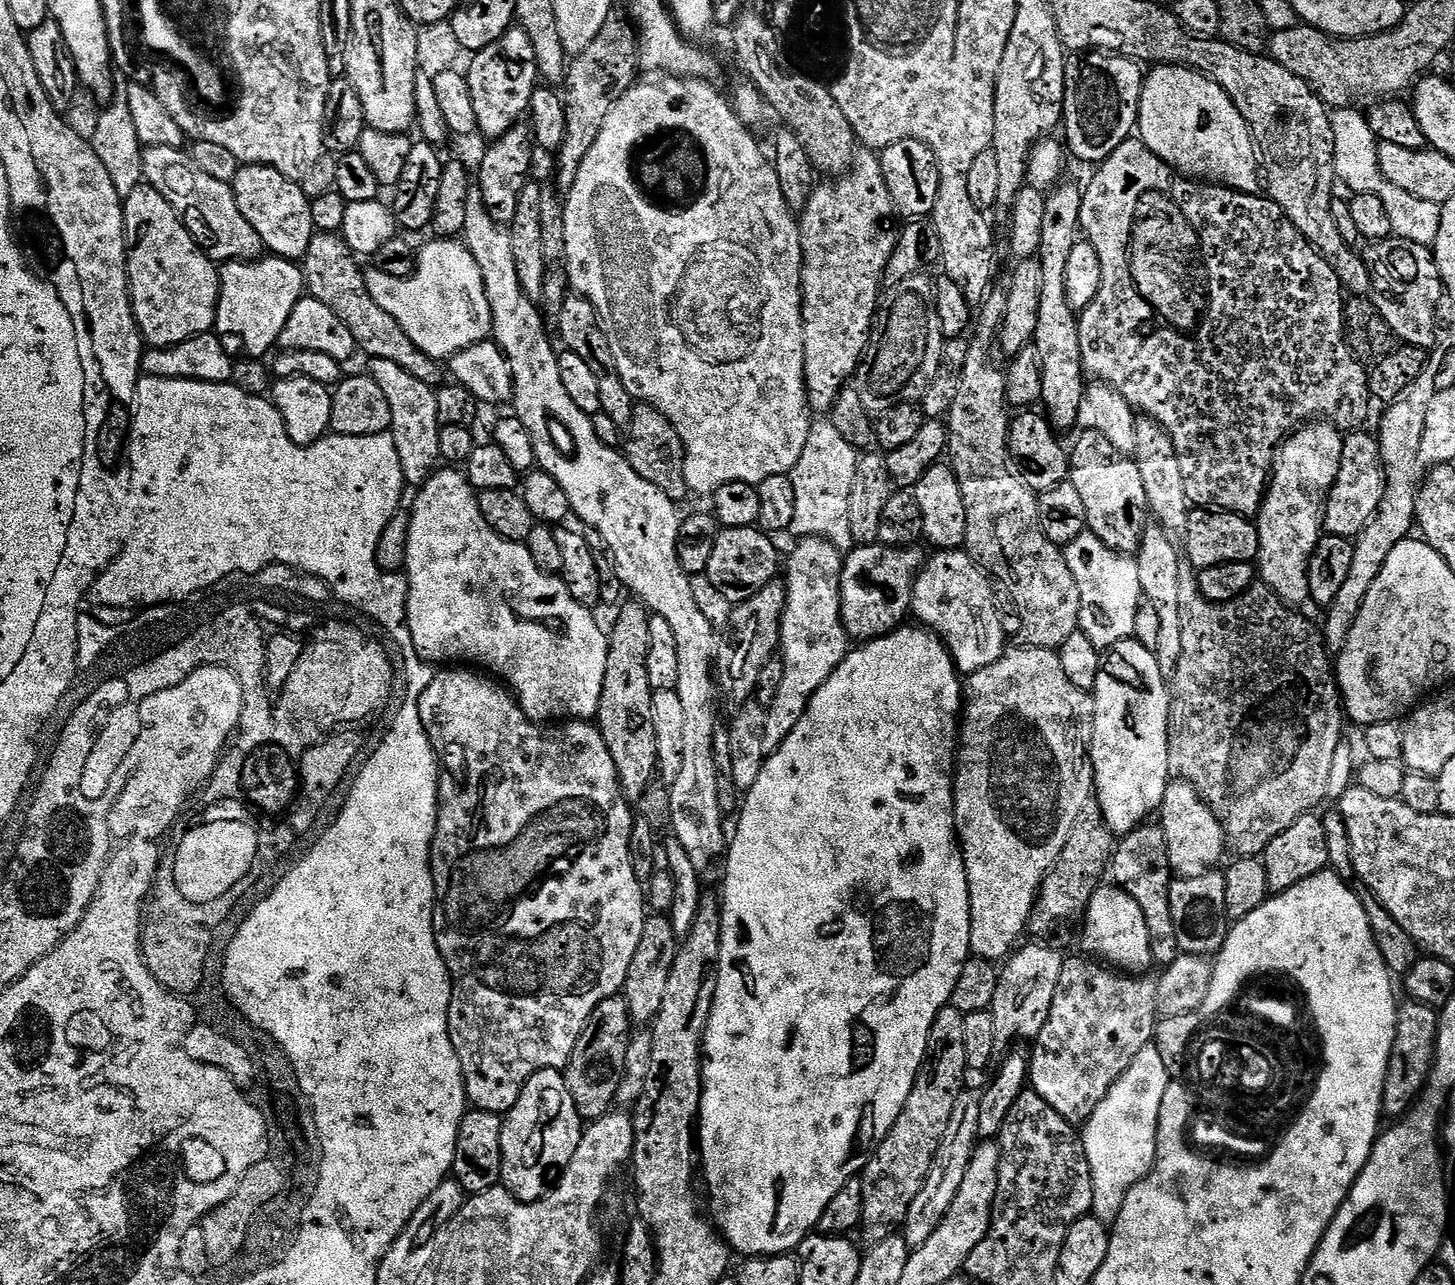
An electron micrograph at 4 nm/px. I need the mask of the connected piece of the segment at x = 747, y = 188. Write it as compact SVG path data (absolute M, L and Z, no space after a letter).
M656 74L643 84L637 82L628 89L618 102L606 114L606 122L602 122L602 134L594 138L594 146L582 158L582 166L578 170L578 178L574 178L574 186L566 193L564 200L564 233L566 234L566 254L564 264L568 269L568 282L573 293L584 296L594 306L594 310L600 319L600 325L604 327L604 333L610 346L612 355L611 363L616 364L615 375L619 376L622 386L631 394L633 401L643 402L654 406L663 416L672 423L674 430L678 430L678 438L684 447L684 478L689 493L696 492L704 498L711 497L726 482L746 482L758 485L766 478L775 475L789 475L798 458L802 456L803 447L806 446L807 434L810 425L810 409L808 407L808 391L804 388L804 319L800 305L802 297L800 294L800 271L804 265L802 258L802 246L800 245L800 225L791 208L788 207L786 198L782 198L782 186L778 186L778 174L773 161L764 157L760 144L755 140L753 129L736 117L736 110L727 99L723 100L706 80L693 80L683 76L671 74Z

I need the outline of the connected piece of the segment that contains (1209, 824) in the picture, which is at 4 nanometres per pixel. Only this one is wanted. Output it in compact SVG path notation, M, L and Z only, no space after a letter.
M1184 780L1169 783L1158 813L1159 827L1164 829L1170 866L1177 877L1197 876L1215 869L1226 853L1224 831L1210 806Z

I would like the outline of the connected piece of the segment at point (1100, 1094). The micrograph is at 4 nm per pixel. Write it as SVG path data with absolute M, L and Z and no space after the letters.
M1076 956L1073 958L1065 959L1064 965L1062 966L1062 974L1058 977L1058 990L1054 990L1054 1002L1050 1006L1050 1014L1046 1018L1046 1026L1042 1026L1042 1030L1036 1036L1034 1041L1034 1047L1036 1049L1031 1049L1030 1052L1030 1088L1031 1091L1039 1094L1043 1100L1050 1102L1050 1106L1054 1106L1054 1110L1058 1110L1058 1114L1062 1114L1062 1118L1066 1118L1066 1122L1070 1122L1074 1126L1083 1125L1088 1119L1094 1114L1094 1110L1098 1110L1098 1102L1102 1102L1102 1098L1106 1098L1106 1094L1110 1090L1110 1086L1114 1086L1114 1082L1118 1080L1120 1075L1125 1072L1125 1070L1130 1066L1130 1062L1134 1062L1134 1058L1138 1058L1138 1054L1142 1050L1142 1046L1153 1043L1154 1037L1156 1035L1156 1022L1158 1019L1158 1013L1156 1011L1156 980L1150 978L1144 974L1121 974L1119 971L1113 970L1111 967L1105 966L1103 963L1097 962L1095 959L1087 958L1088 960L1083 960L1082 957Z

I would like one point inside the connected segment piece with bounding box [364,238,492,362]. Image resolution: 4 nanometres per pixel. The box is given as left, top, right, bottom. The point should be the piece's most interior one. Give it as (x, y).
(449, 312)

